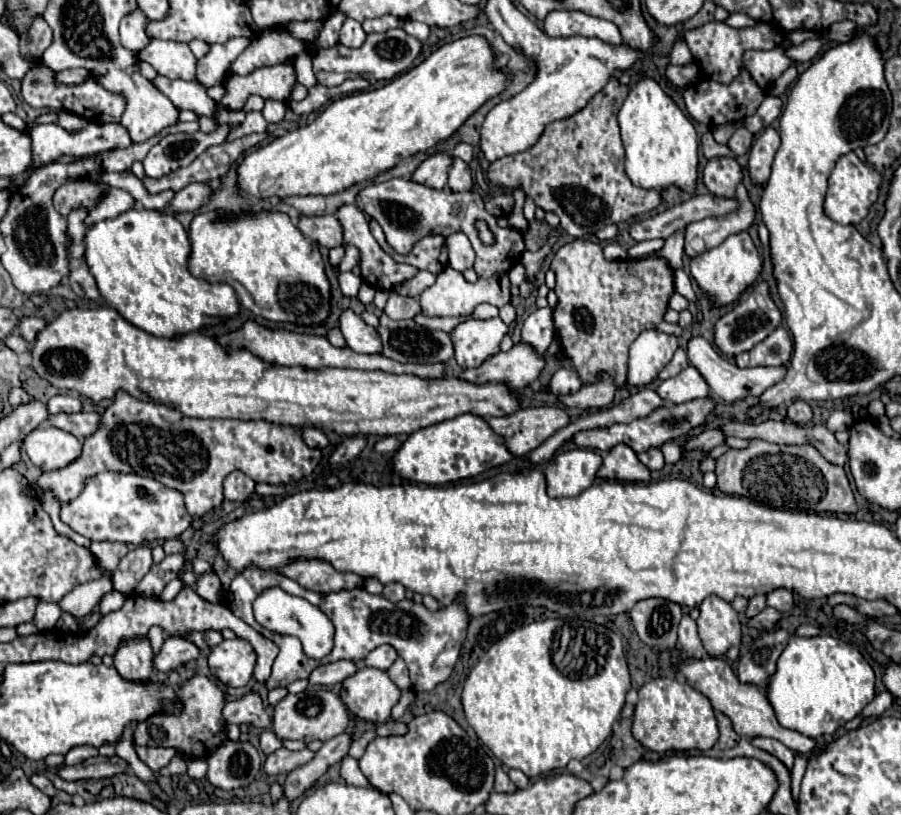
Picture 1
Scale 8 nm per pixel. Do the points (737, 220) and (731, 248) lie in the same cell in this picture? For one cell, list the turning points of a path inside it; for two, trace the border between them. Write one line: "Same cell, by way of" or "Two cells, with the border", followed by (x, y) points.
Two cells, with the border (691, 260), (704, 253), (704, 251), (718, 247), (720, 243), (729, 239), (730, 235), (737, 235), (742, 233), (742, 231), (748, 232)

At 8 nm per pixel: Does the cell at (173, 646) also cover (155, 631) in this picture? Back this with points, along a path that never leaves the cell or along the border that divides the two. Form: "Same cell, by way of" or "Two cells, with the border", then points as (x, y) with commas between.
Two cells, with the border (154, 655), (158, 655), (160, 649), (162, 649), (162, 645), (164, 645), (164, 641), (167, 638), (167, 636)

